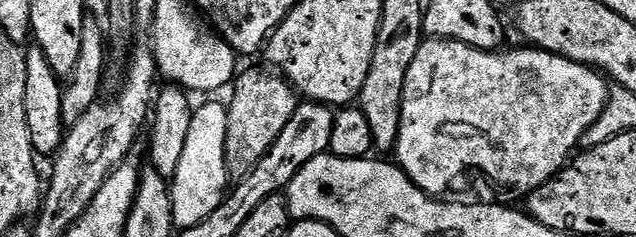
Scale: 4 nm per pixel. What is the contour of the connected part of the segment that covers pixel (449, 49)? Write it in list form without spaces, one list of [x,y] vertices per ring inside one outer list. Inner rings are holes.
[[[425,39],[420,42],[418,55],[414,55],[414,63],[410,63],[410,71],[406,71],[406,83],[402,95],[402,115],[394,150],[394,161],[404,170],[404,174],[429,197],[443,198],[447,194],[444,192],[451,185],[458,184],[463,177],[473,177],[477,187],[480,188],[479,200],[481,202],[516,203],[519,197],[520,200],[527,198],[528,194],[536,189],[541,189],[551,177],[555,177],[565,165],[569,164],[570,158],[577,152],[576,144],[579,146],[583,142],[586,131],[590,131],[590,127],[594,127],[594,123],[604,114],[604,108],[608,106],[609,82],[597,70],[587,65],[579,65],[577,61],[545,52],[539,54],[540,58],[537,59],[536,65],[504,65],[500,55],[496,51],[475,49],[466,43],[457,41]]]

